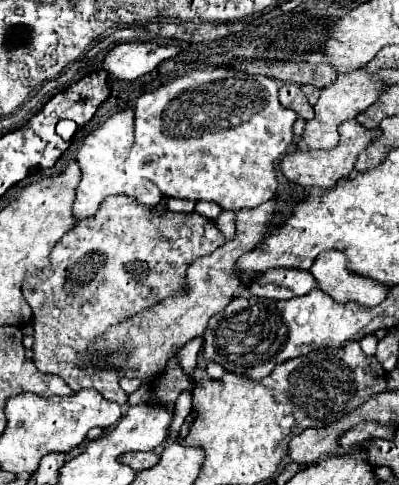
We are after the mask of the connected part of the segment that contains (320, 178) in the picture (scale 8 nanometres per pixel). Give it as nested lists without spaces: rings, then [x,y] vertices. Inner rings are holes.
[[[356,119],[344,121],[340,127],[340,141],[334,149],[316,149],[316,151],[294,151],[288,153],[282,161],[280,161],[280,171],[284,173],[286,179],[302,185],[302,187],[334,187],[338,181],[348,179],[354,175],[354,165],[358,155],[374,141],[382,135],[380,127],[374,129],[366,129],[364,125],[360,125]]]

